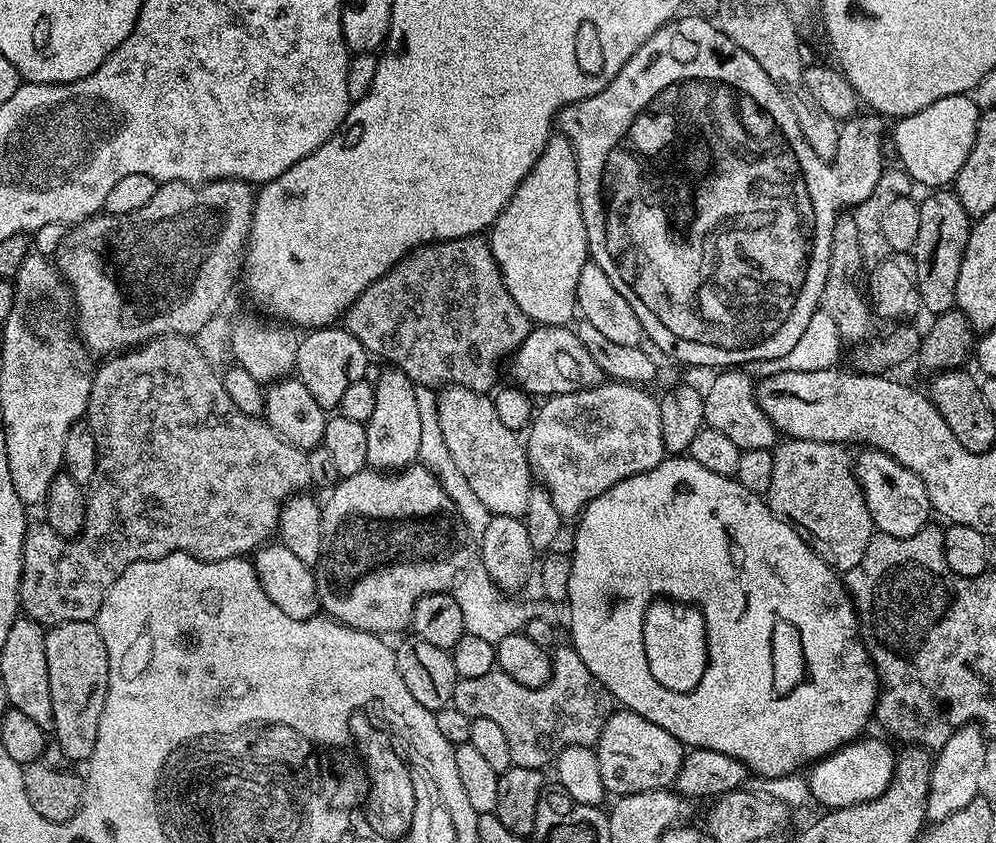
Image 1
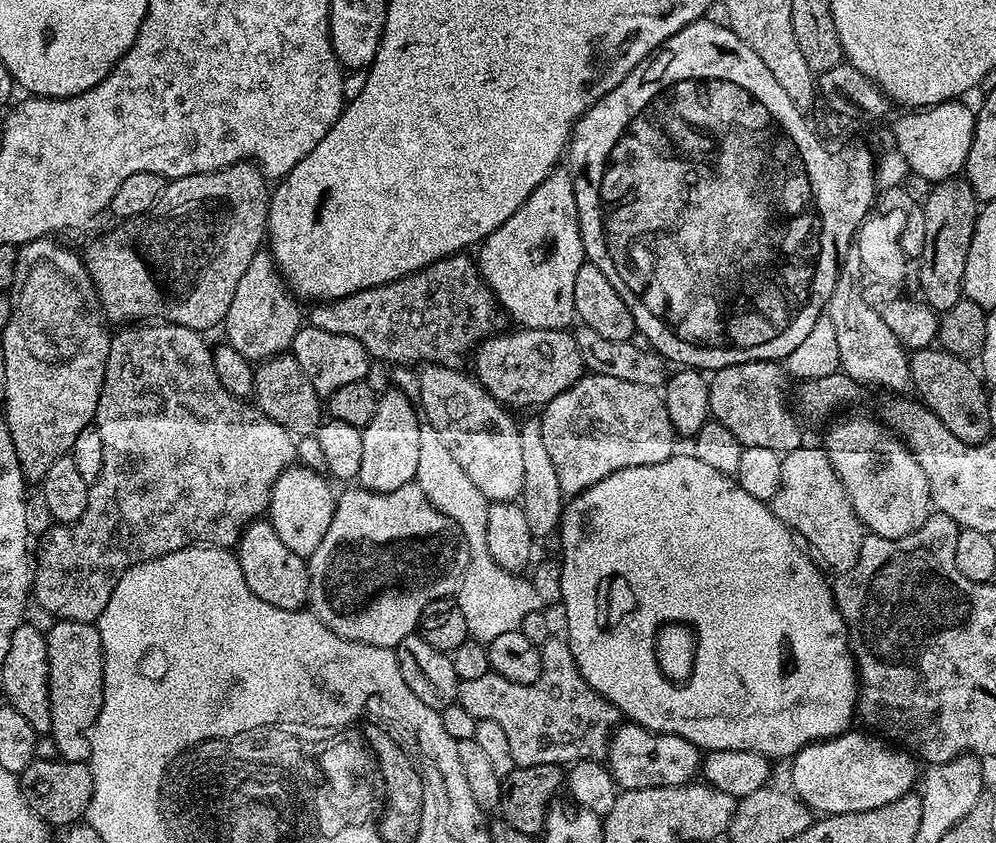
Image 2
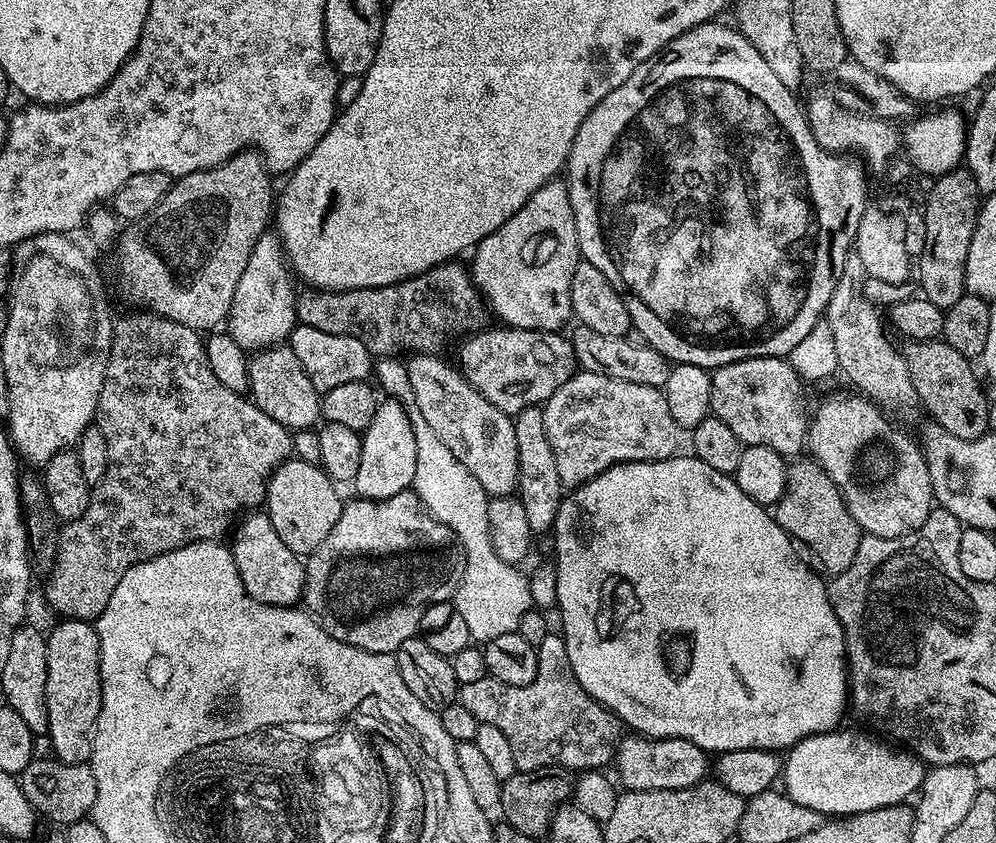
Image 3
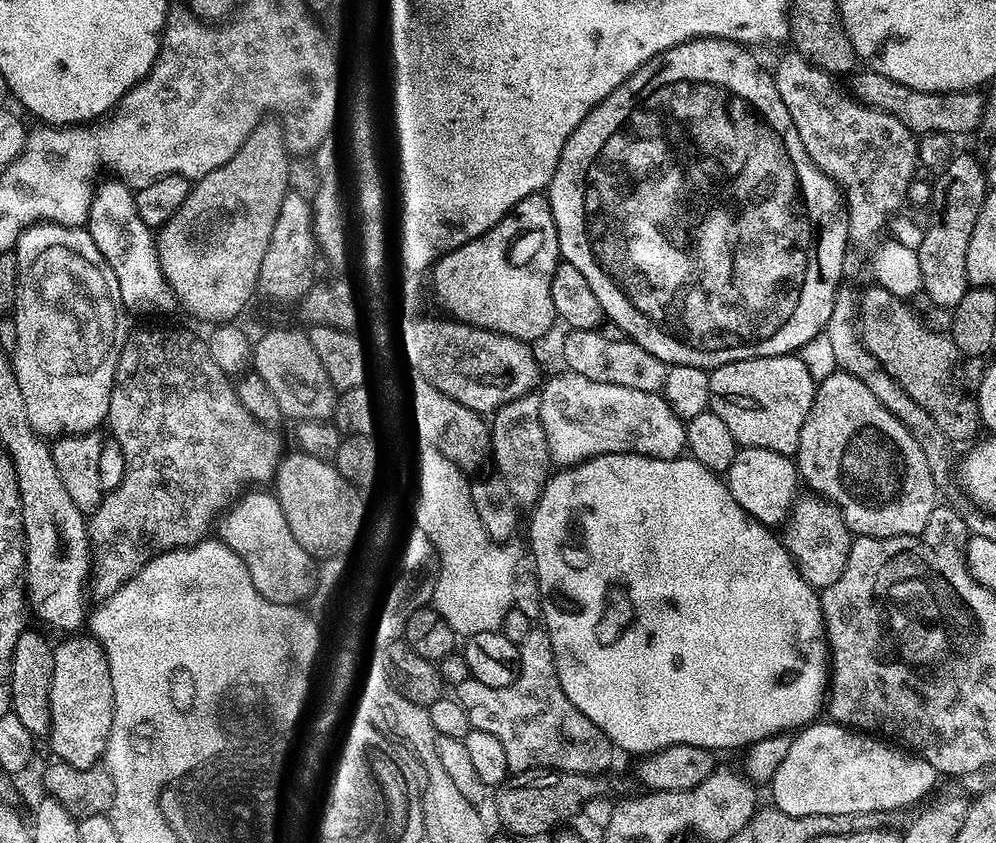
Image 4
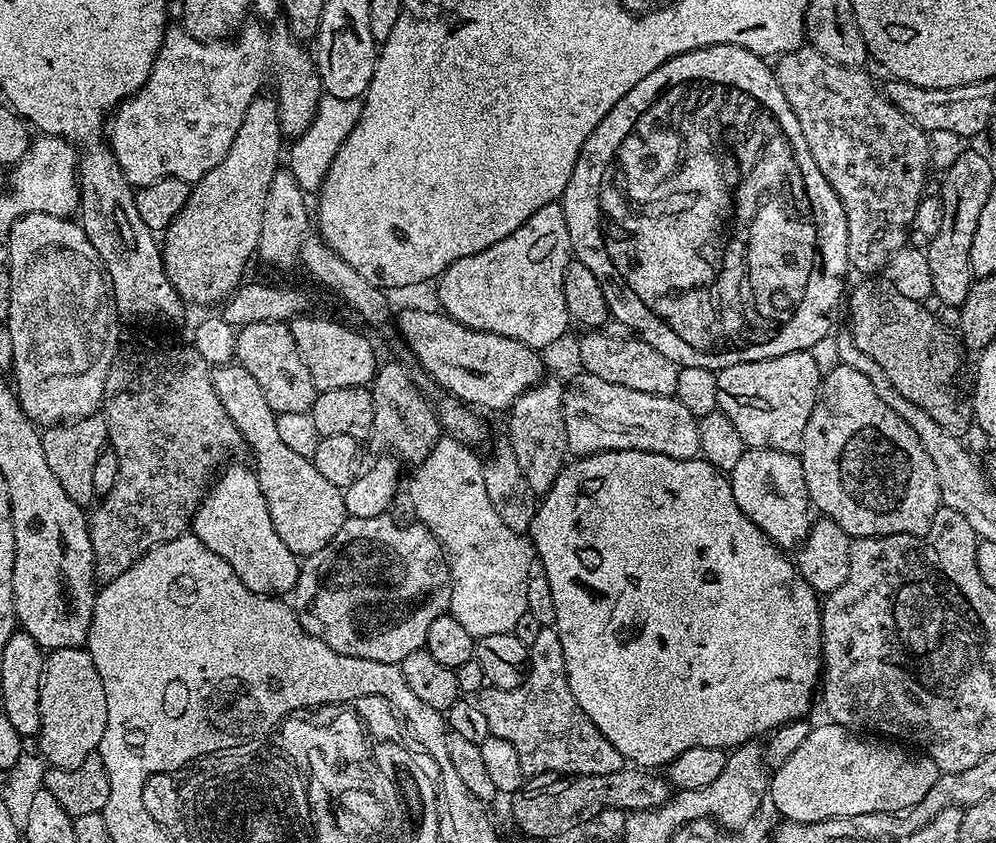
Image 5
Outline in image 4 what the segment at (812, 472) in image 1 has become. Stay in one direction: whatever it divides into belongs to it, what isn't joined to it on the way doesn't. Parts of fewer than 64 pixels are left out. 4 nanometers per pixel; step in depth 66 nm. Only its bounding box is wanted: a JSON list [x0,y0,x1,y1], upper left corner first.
[782,495,853,590]

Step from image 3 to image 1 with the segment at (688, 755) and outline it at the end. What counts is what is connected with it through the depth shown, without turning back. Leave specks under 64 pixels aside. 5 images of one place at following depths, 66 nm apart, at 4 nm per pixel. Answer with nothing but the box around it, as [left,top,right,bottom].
[594,710,685,797]

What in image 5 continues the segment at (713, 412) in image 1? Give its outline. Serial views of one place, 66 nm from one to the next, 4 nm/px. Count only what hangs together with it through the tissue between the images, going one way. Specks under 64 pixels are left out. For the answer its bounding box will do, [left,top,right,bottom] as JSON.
[716,350,822,454]

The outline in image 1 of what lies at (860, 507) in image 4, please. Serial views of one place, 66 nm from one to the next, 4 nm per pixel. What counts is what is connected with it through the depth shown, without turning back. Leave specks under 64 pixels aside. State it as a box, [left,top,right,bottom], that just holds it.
[854,448,933,538]

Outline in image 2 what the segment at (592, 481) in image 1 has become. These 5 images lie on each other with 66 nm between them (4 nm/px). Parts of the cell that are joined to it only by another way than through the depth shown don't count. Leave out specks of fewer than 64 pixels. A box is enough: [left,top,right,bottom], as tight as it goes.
[539,375,678,494]

